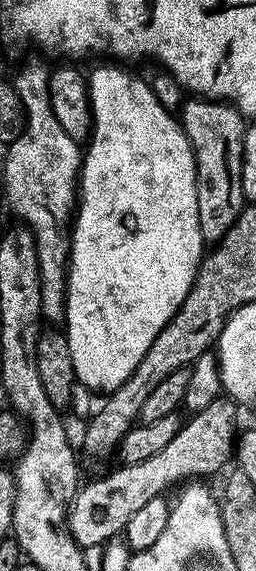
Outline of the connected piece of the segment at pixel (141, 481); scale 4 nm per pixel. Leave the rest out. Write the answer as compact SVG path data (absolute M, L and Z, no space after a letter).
M214 401L206 408L195 411L191 415L192 419L189 422L187 419L181 425L178 436L174 436L174 440L170 440L170 444L166 444L162 452L157 452L155 456L149 456L138 464L117 465L117 470L110 471L105 478L96 478L85 486L83 483L68 505L66 529L72 539L82 548L103 547L111 538L123 535L134 512L138 512L138 508L142 508L146 500L161 497L167 486L204 476L200 474L218 473L234 454L234 435L237 430L232 409L234 406L231 401Z

